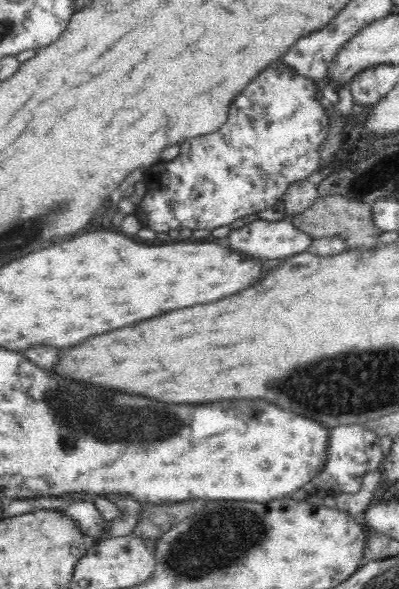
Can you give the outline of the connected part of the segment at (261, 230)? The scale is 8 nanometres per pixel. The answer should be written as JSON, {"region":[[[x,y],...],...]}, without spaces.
{"region":[[[257,219],[251,223],[244,224],[239,229],[232,230],[229,237],[225,239],[229,241],[229,247],[233,251],[239,251],[242,255],[249,255],[260,261],[289,259],[299,253],[308,252],[312,249],[314,238],[300,229],[297,229],[291,221],[267,221]]]}

